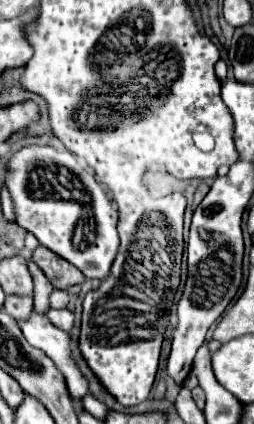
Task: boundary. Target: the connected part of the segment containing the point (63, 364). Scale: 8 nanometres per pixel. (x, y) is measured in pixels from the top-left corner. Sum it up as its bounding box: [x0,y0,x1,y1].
[18,315,88,399]

